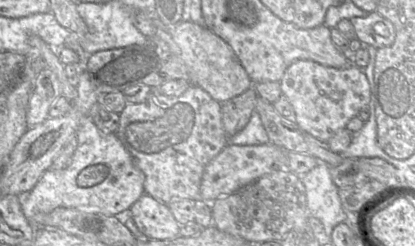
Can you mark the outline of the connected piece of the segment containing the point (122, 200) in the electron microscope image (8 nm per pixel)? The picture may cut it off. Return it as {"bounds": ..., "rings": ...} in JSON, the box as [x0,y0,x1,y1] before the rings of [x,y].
{"bounds":[22,117,145,227],"rings":[[[88,117],[76,136],[77,149],[70,165],[61,170],[48,169],[22,200],[22,212],[35,227],[41,227],[43,217],[58,207],[116,215],[130,209],[145,194],[145,175],[115,133],[102,132]]]}

